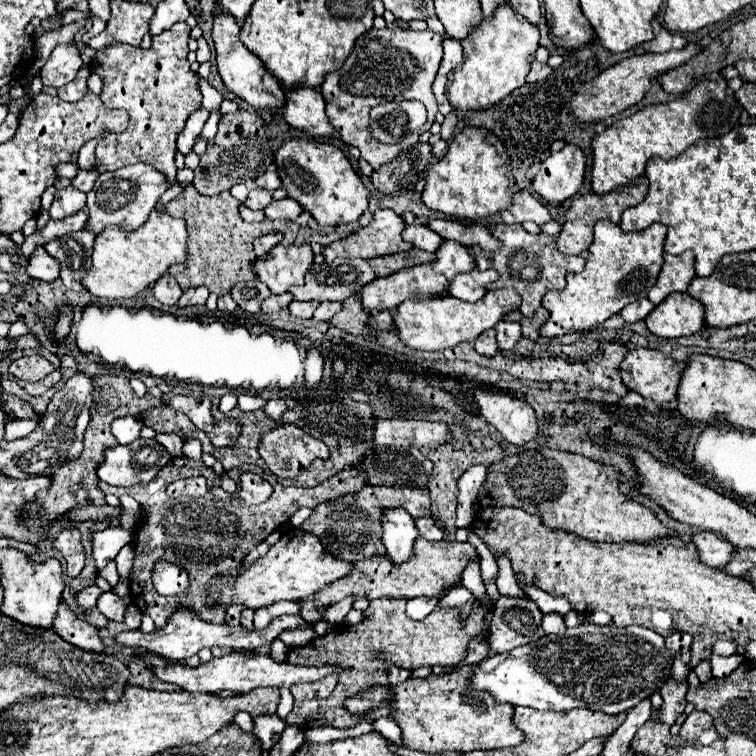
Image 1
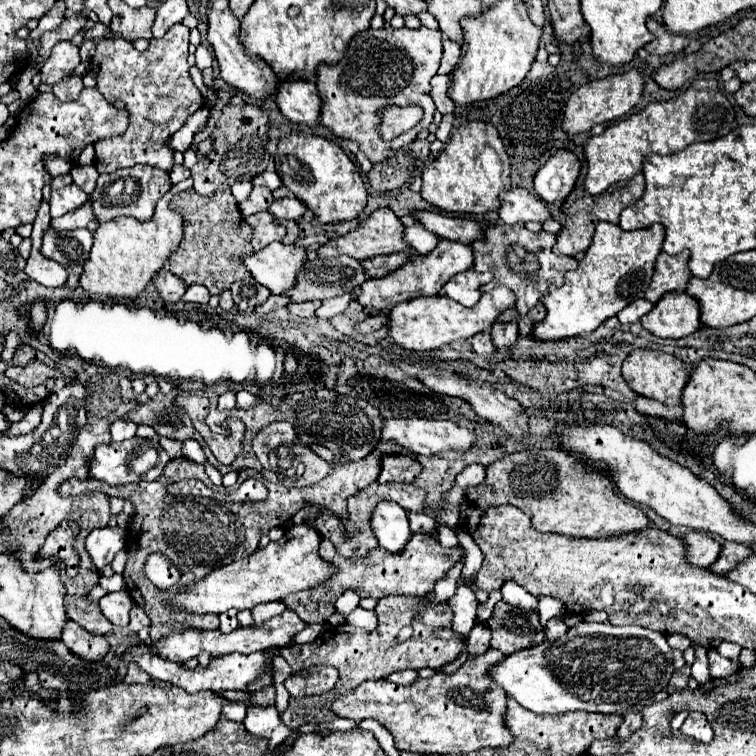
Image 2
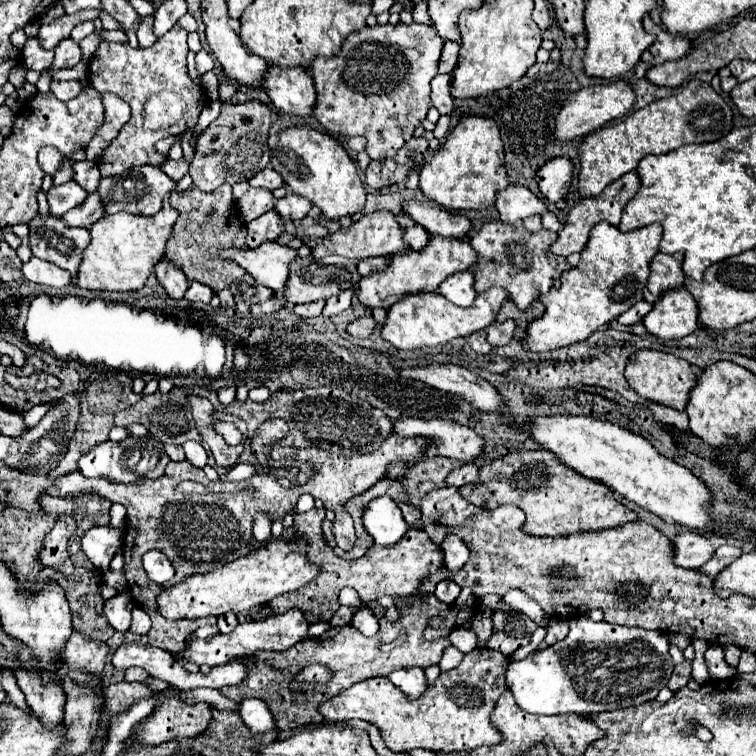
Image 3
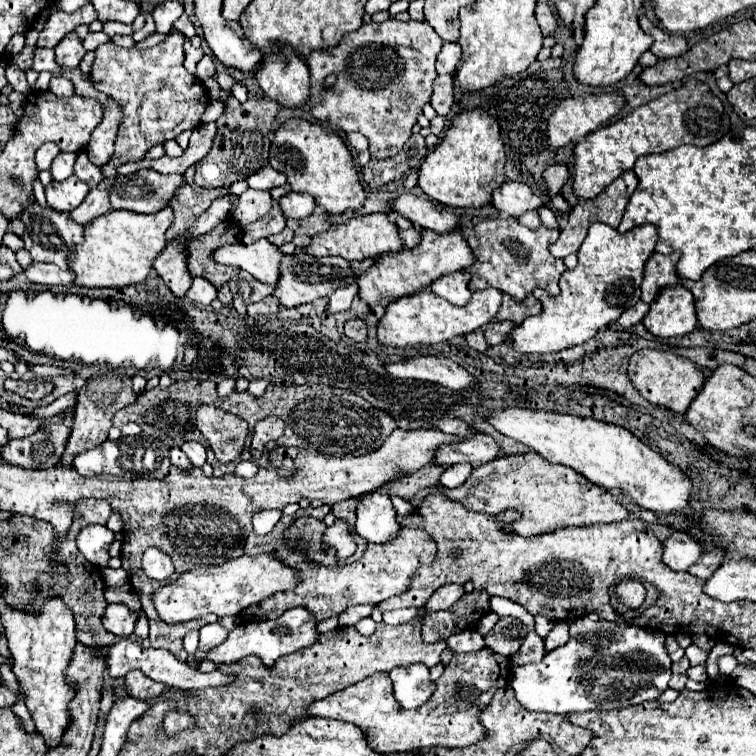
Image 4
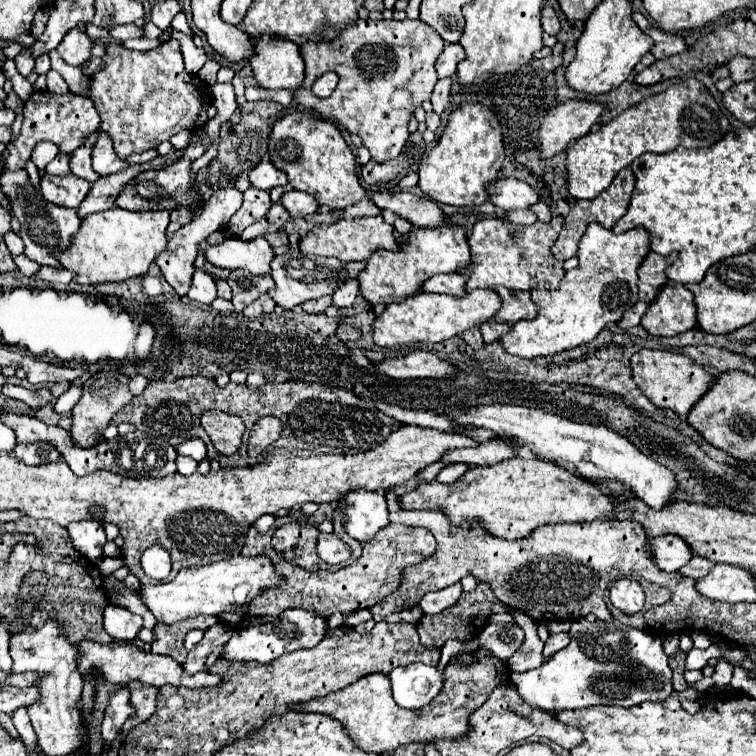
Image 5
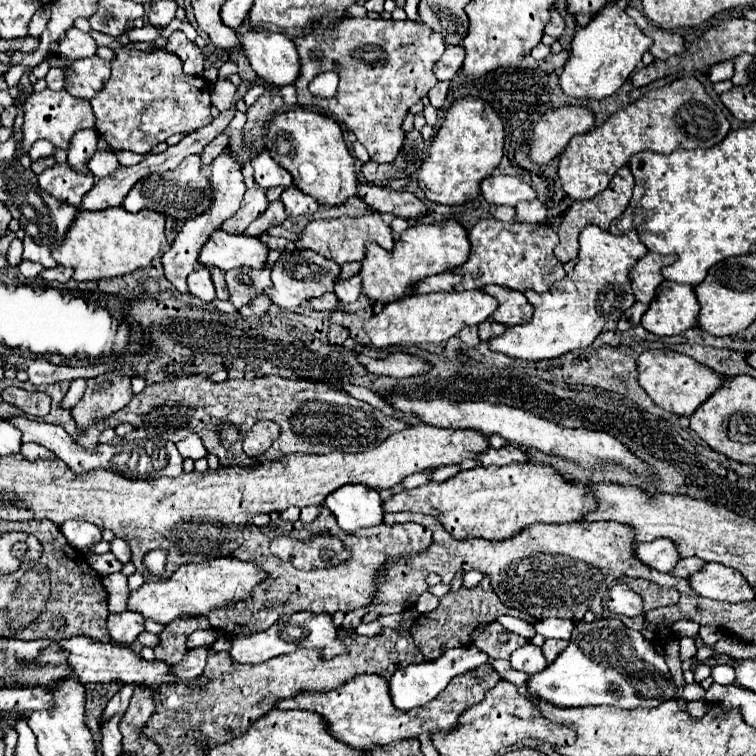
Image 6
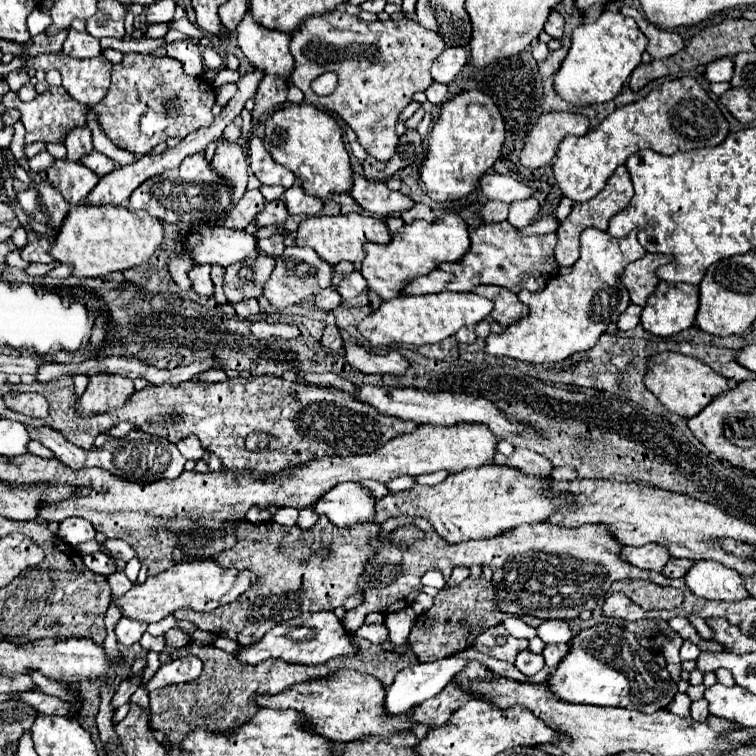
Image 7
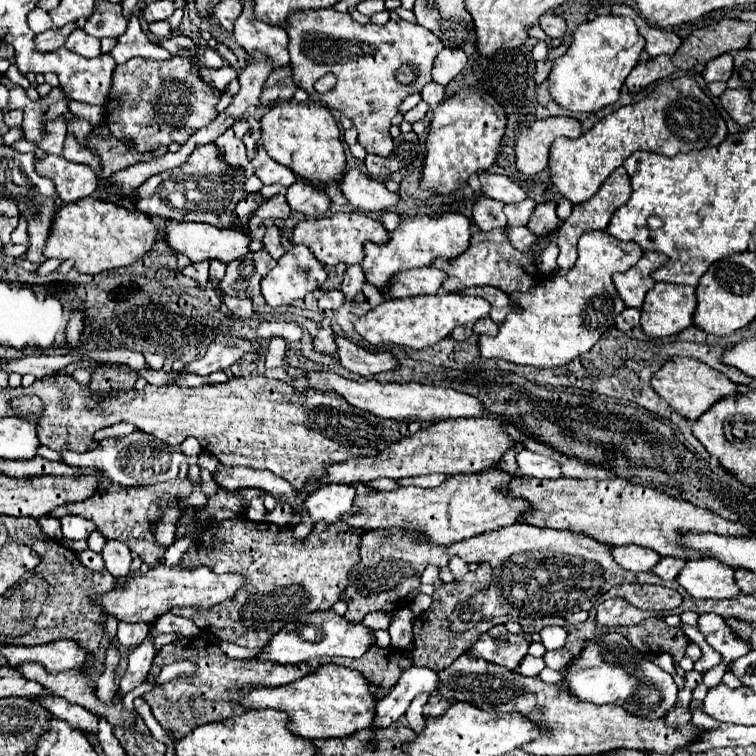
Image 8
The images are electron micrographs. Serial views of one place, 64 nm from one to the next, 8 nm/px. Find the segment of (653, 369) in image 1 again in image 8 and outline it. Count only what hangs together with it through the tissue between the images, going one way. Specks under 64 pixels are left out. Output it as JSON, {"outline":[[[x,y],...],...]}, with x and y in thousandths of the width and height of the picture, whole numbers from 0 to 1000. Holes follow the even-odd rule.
{"outline":[[[889,474],[886,479],[881,479],[873,492],[862,500],[862,513],[894,542],[899,545],[905,553],[910,553],[913,558],[923,556],[942,534],[947,534],[952,526],[960,524],[974,524],[979,519],[976,508],[966,505],[958,495],[947,492],[944,487],[934,484],[926,476],[918,474]]]}

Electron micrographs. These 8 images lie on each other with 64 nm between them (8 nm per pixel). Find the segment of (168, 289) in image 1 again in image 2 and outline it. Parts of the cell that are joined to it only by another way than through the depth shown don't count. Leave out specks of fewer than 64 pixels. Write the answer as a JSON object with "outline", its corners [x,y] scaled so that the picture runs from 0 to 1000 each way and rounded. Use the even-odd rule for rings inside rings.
{"outline":[[[214,354],[209,362],[206,362],[206,370],[204,370],[212,392],[220,397],[220,399],[235,399],[241,394],[241,389],[246,386],[246,376],[233,368],[228,360],[222,360],[220,354]]]}

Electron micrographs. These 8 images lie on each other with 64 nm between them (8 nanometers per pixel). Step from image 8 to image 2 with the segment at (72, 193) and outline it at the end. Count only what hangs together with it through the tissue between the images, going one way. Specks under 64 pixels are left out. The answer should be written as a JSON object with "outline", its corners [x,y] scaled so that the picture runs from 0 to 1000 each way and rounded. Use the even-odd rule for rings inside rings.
{"outline":[[[90,243],[79,251],[69,251],[69,259],[66,259],[66,286],[69,288],[77,288],[87,280],[95,280],[101,275],[106,275],[108,270],[114,270],[119,259],[106,251],[101,243]]]}

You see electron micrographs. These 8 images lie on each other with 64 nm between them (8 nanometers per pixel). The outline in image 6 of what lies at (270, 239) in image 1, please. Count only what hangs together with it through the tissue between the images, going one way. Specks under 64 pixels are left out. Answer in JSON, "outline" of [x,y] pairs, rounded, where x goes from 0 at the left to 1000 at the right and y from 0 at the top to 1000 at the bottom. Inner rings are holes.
{"outline":[[[370,265],[365,267],[357,267],[357,272],[325,302],[323,310],[328,312],[344,312],[349,310],[357,299],[365,299],[365,296],[373,296],[378,291],[378,280],[376,280],[376,270]]]}

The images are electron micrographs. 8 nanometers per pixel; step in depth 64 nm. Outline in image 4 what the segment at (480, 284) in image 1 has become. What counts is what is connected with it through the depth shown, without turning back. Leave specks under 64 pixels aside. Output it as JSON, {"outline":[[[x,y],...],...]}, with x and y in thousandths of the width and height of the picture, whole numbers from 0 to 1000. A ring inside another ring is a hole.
{"outline":[[[601,360],[601,362],[585,365],[582,370],[577,370],[577,376],[569,376],[569,384],[579,392],[587,392],[598,402],[614,405],[624,392],[624,386],[619,384],[619,373],[622,373],[619,360]]]}

